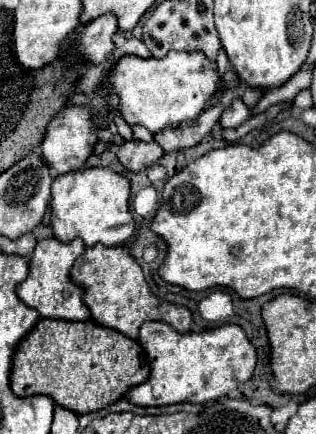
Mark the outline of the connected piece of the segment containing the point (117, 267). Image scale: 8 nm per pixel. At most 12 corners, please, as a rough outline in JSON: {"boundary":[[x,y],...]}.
{"boundary":[[89,247],[71,277],[99,325],[137,339],[145,321],[191,331],[123,247]]}

